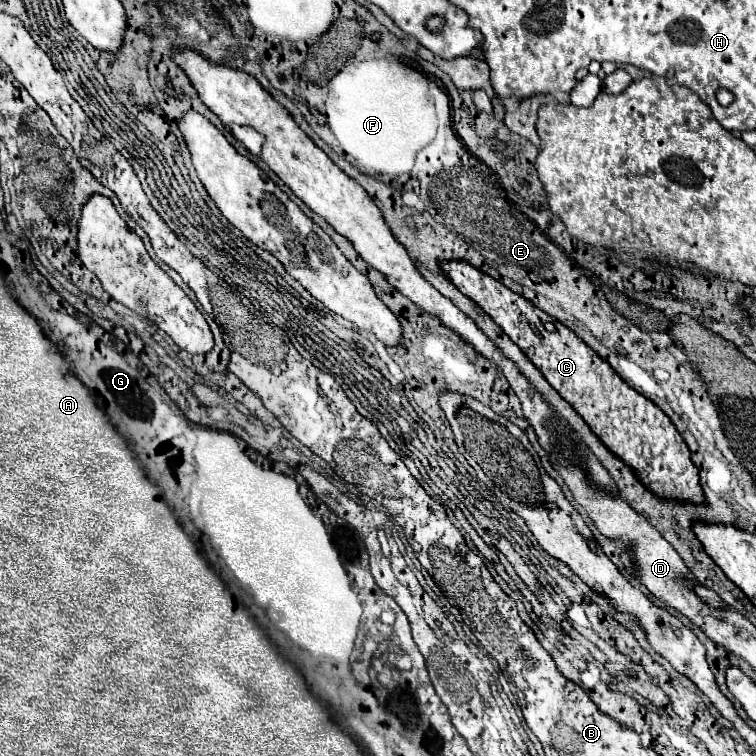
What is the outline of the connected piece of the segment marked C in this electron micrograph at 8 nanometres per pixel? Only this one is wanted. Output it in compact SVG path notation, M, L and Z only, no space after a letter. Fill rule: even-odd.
M444 262L444 274L448 274L454 286L474 300L510 336L532 364L538 366L550 386L584 418L584 422L588 422L612 454L632 466L634 474L652 490L652 494L676 498L676 502L706 504L698 468L672 420L652 400L630 388L612 366L586 346L568 326L466 262Z

